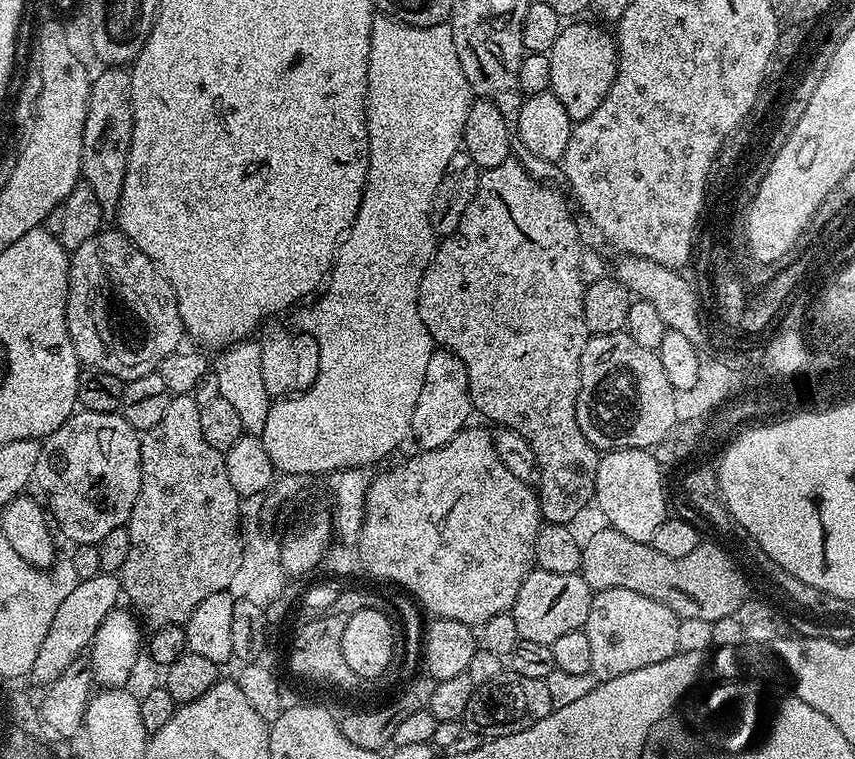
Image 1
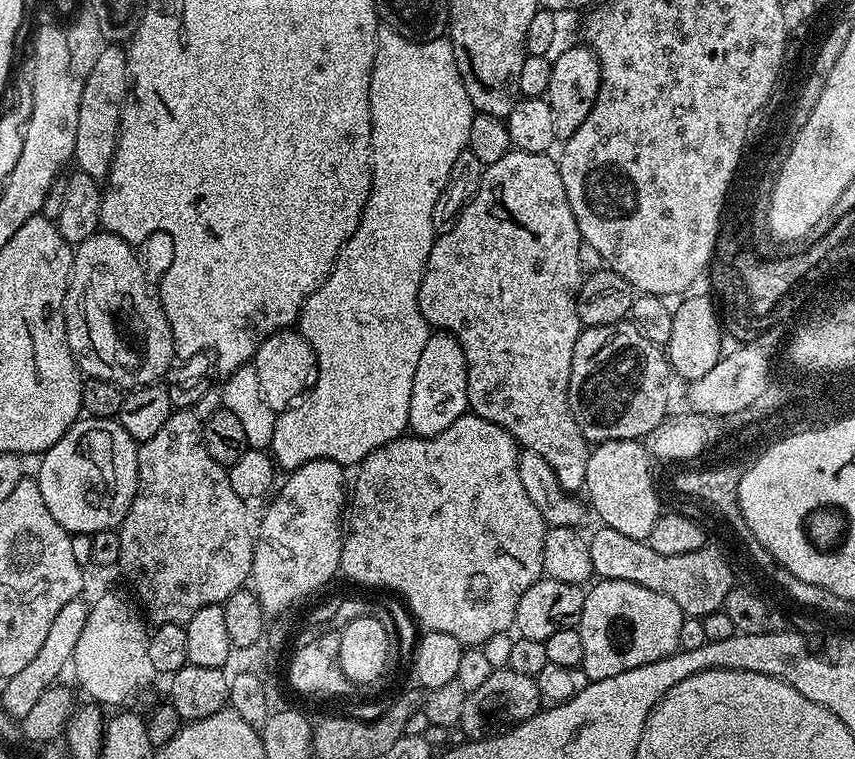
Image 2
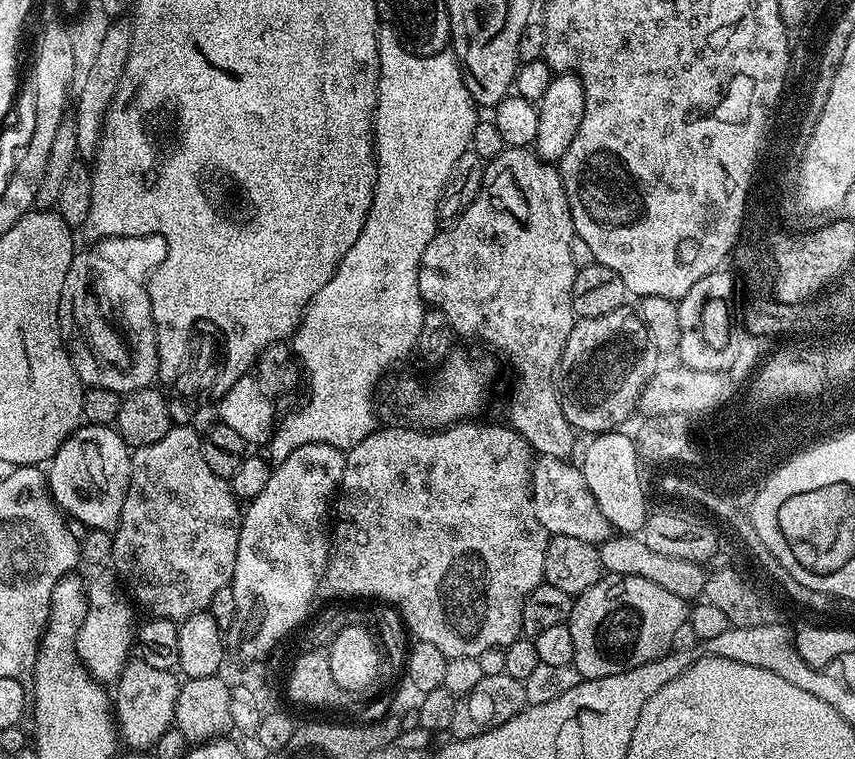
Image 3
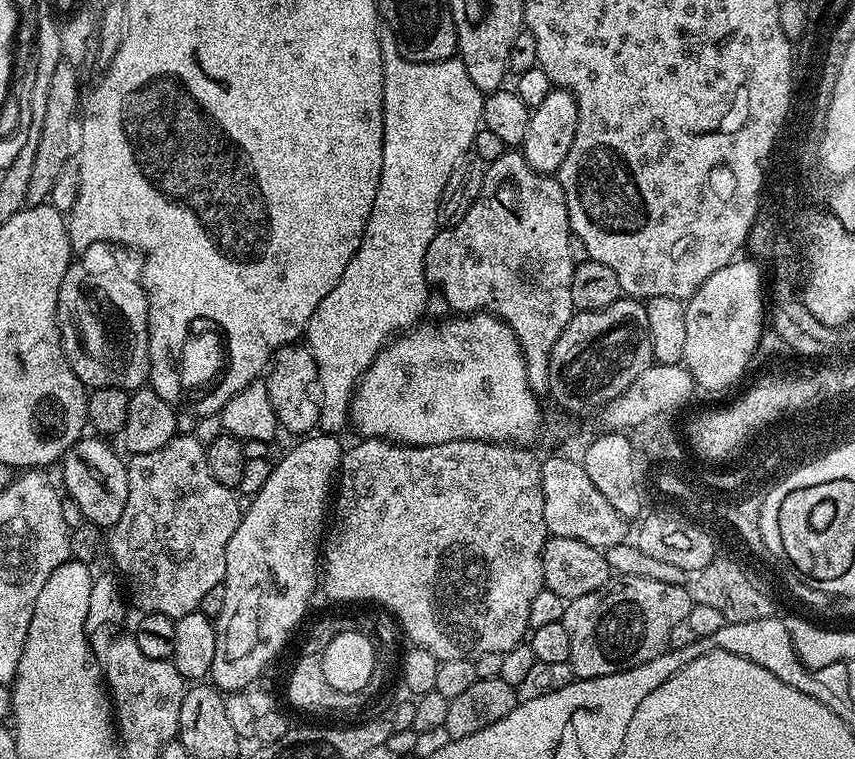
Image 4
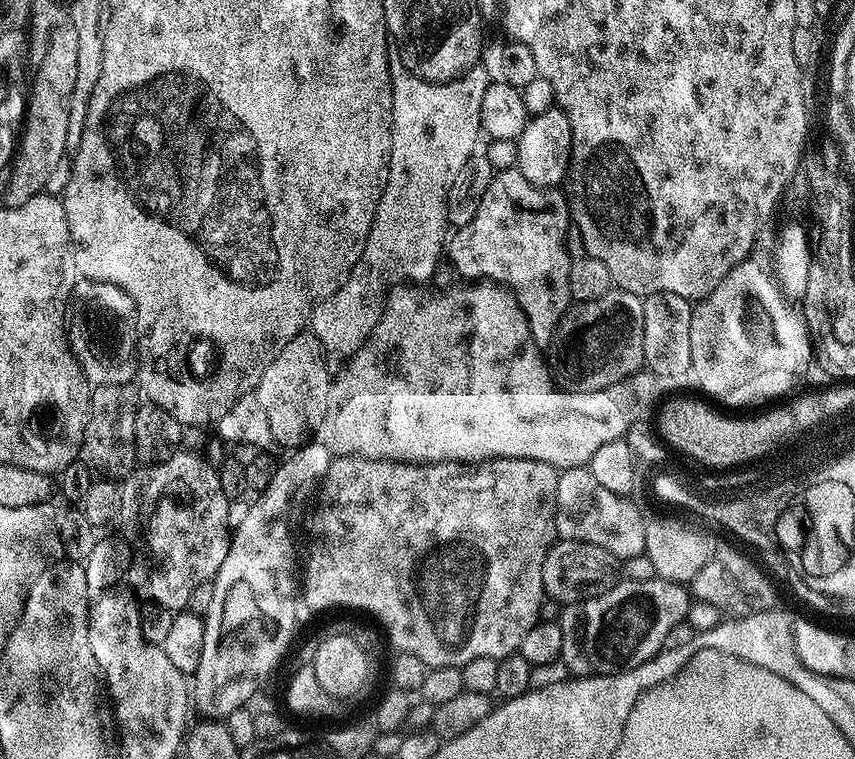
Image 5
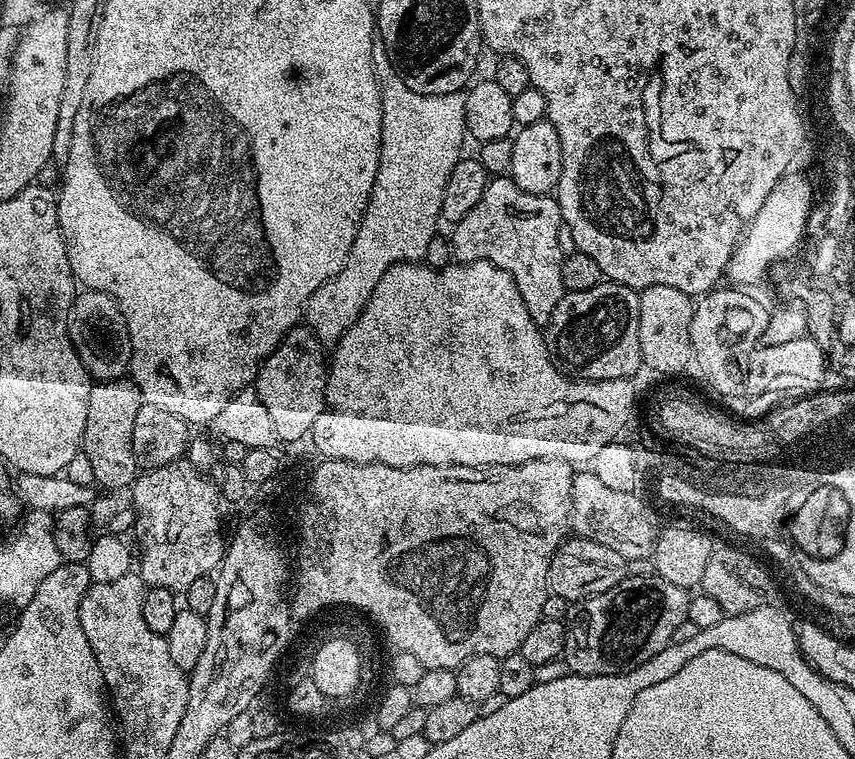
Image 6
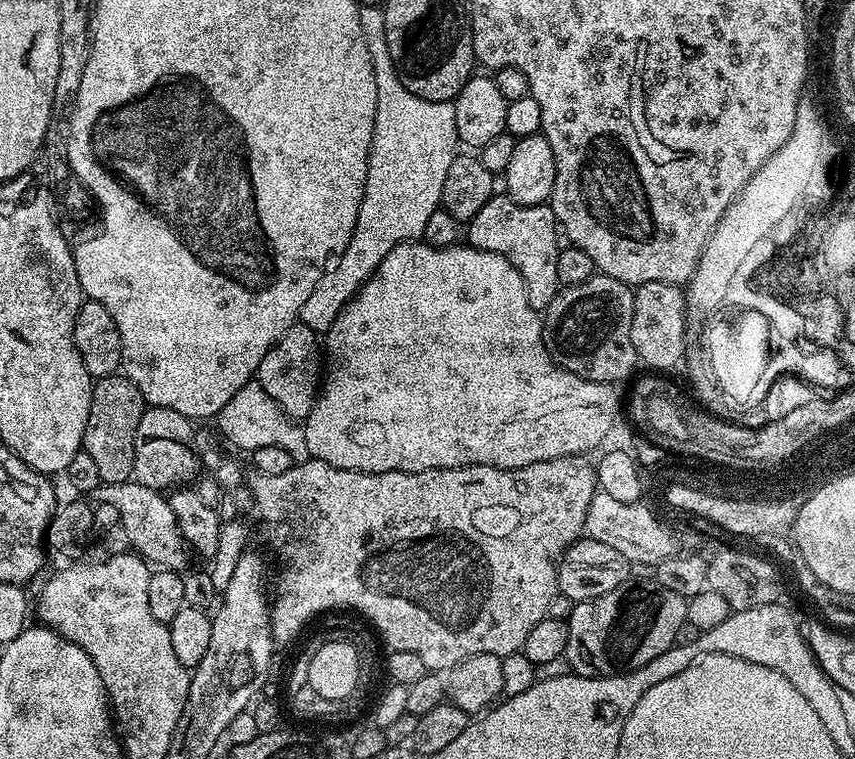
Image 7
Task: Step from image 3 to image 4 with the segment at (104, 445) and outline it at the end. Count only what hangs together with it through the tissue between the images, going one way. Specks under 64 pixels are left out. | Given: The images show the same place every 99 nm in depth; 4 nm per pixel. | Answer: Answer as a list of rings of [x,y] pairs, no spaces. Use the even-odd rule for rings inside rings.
[[[82,438],[62,457],[64,464],[64,488],[67,499],[78,506],[78,510],[90,524],[99,524],[101,529],[111,529],[112,525],[122,518],[122,510],[126,510],[126,494],[128,493],[128,469],[125,461],[107,444],[107,439]]]

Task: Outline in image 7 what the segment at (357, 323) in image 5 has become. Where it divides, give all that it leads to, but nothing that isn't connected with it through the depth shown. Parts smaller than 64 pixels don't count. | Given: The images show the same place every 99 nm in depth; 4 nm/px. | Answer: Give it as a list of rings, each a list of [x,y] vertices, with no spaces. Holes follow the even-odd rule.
[[[361,7],[360,25],[362,38],[366,38],[366,46],[370,50],[374,86],[378,86],[378,110],[374,110],[374,134],[370,142],[366,186],[362,194],[362,206],[358,206],[358,222],[354,222],[354,234],[350,234],[350,242],[346,250],[339,253],[334,263],[322,274],[322,278],[318,278],[318,286],[314,286],[310,298],[306,298],[300,311],[299,323],[306,325],[317,334],[327,333],[334,318],[338,318],[340,311],[356,297],[356,293],[374,274],[382,258],[386,258],[386,254],[390,254],[394,246],[416,242],[423,237],[430,214],[434,214],[434,210],[441,207],[440,199],[442,186],[446,186],[446,173],[450,171],[450,162],[454,162],[458,154],[453,101],[434,102],[426,98],[418,98],[418,94],[410,94],[410,90],[402,86],[394,70],[390,50],[386,46],[383,7]]]

